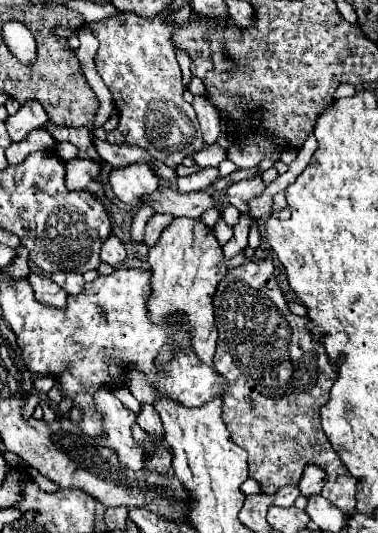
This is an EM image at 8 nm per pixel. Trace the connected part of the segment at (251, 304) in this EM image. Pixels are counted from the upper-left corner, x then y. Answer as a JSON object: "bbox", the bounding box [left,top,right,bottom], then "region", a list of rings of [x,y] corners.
{"bbox":[214,258,356,514],"region":[[[266,258],[264,262],[244,262],[238,268],[228,270],[214,294],[214,316],[220,334],[214,368],[228,382],[224,390],[224,424],[232,434],[232,442],[248,452],[250,478],[260,482],[264,494],[274,494],[282,486],[298,484],[306,464],[318,464],[328,472],[328,484],[322,490],[324,498],[342,512],[354,514],[356,478],[344,470],[344,464],[332,450],[320,424],[320,408],[328,402],[338,364],[332,364],[322,342],[312,338],[312,330],[308,328],[310,320],[290,312],[288,302],[274,278],[272,260]]]}

